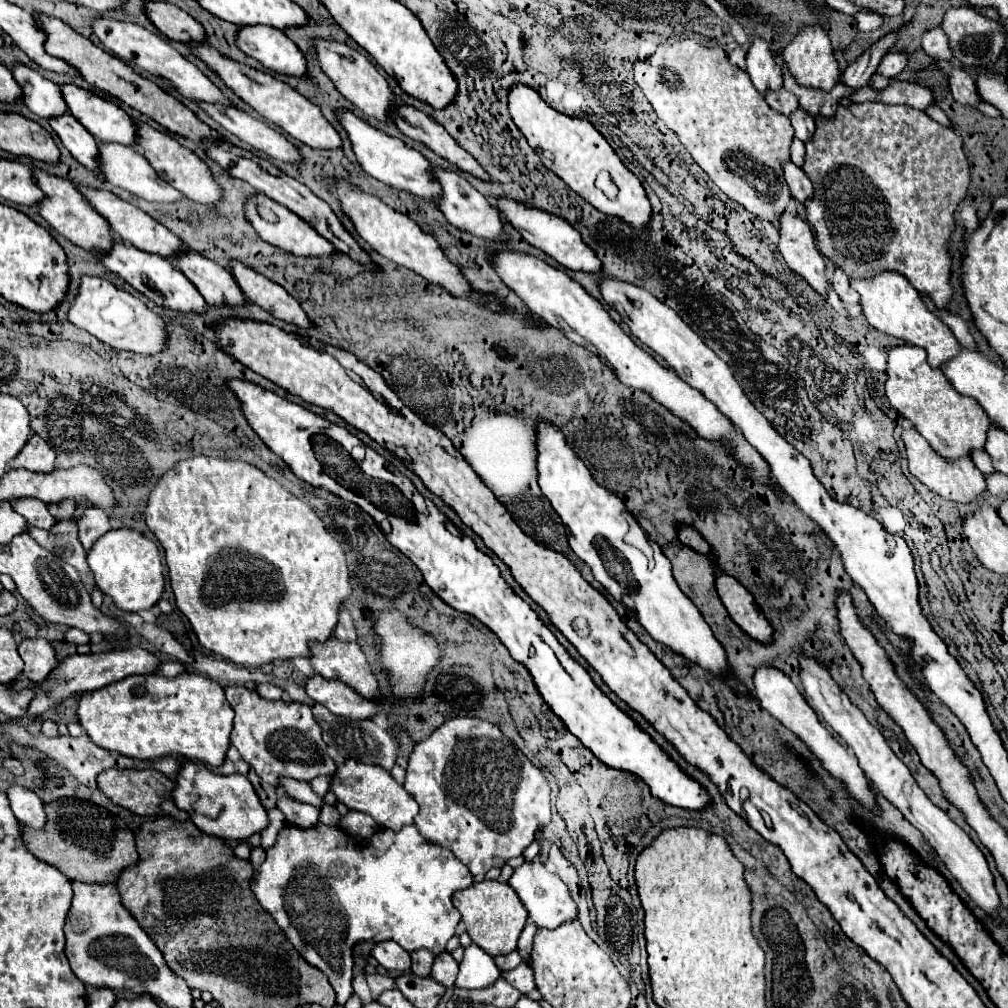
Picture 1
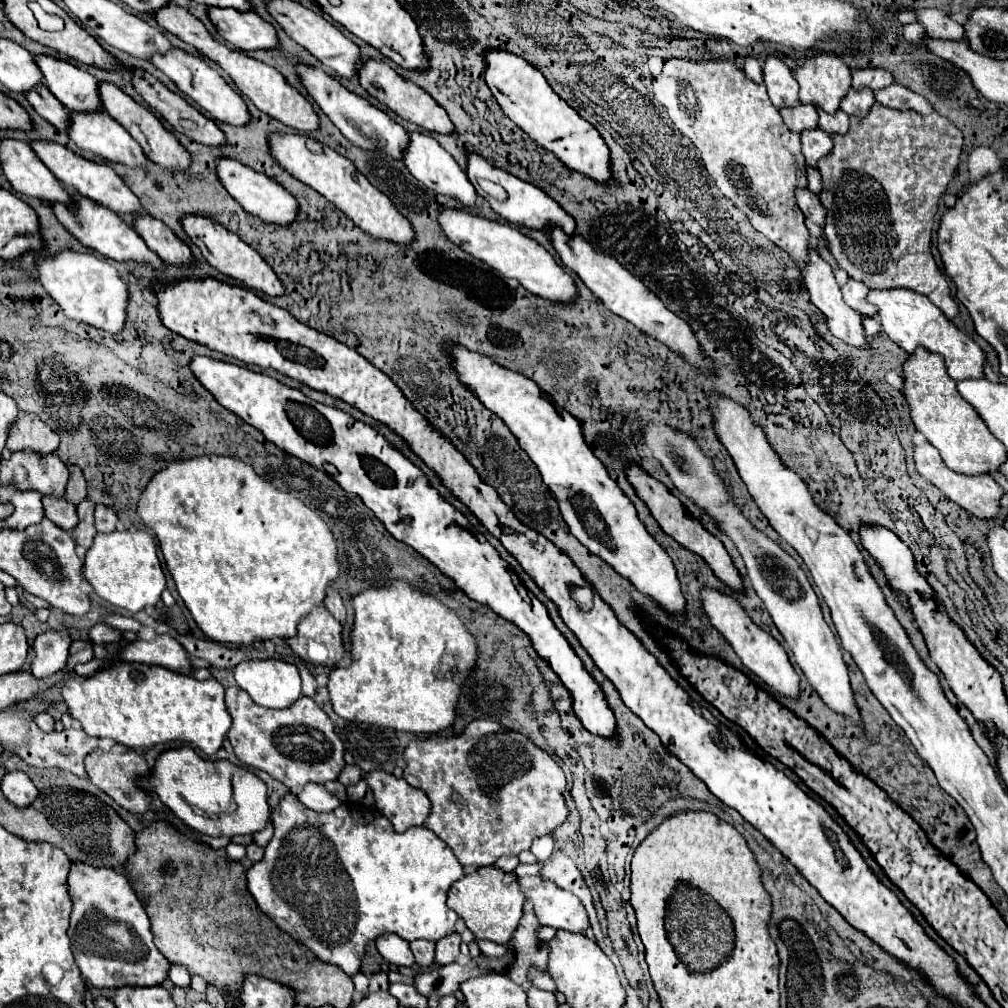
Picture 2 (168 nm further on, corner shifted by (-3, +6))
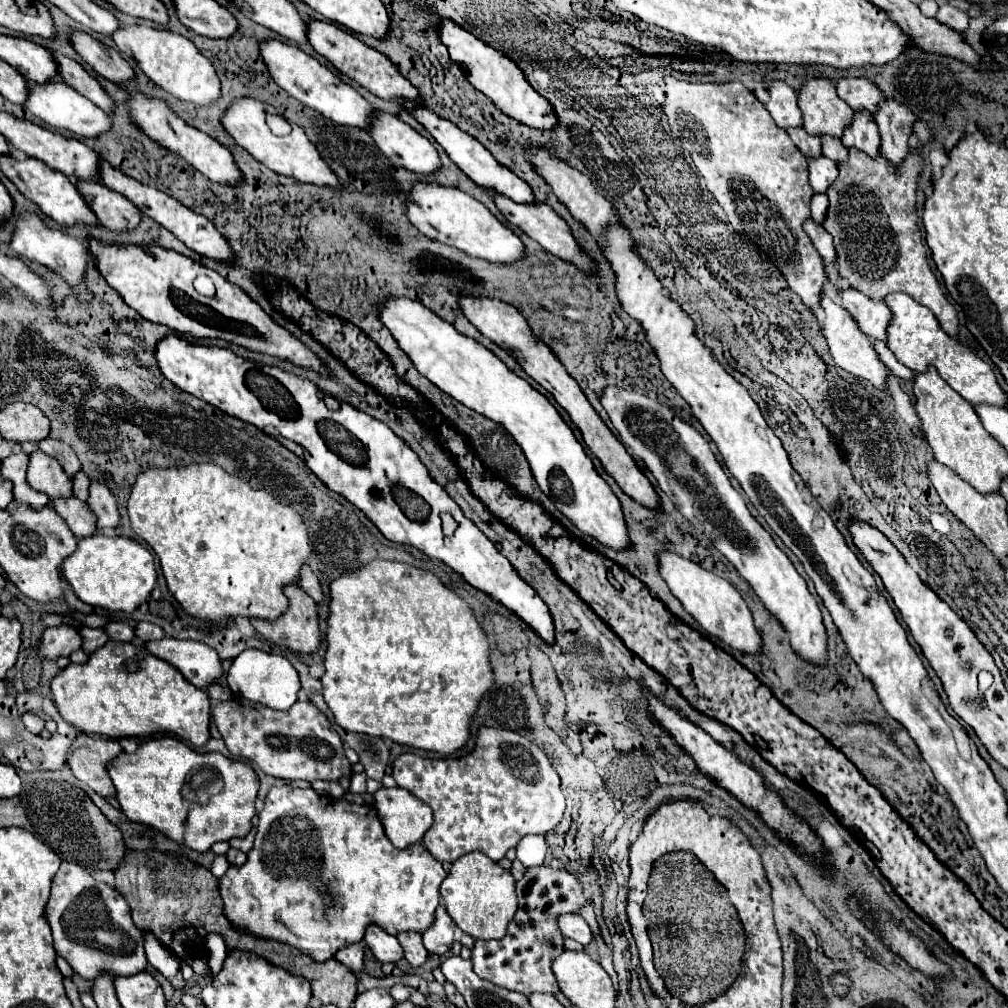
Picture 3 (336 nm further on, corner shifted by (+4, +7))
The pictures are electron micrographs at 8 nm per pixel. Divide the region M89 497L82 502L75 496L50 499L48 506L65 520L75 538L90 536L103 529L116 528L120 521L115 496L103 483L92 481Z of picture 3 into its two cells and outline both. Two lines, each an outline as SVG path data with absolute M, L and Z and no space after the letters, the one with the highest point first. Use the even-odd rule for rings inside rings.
M92 481L89 486L87 505L96 518L96 532L112 527L116 528L120 521L115 496L103 483Z
M75 496L50 499L48 506L53 508L65 520L75 538L96 534L96 518L87 502L82 502Z

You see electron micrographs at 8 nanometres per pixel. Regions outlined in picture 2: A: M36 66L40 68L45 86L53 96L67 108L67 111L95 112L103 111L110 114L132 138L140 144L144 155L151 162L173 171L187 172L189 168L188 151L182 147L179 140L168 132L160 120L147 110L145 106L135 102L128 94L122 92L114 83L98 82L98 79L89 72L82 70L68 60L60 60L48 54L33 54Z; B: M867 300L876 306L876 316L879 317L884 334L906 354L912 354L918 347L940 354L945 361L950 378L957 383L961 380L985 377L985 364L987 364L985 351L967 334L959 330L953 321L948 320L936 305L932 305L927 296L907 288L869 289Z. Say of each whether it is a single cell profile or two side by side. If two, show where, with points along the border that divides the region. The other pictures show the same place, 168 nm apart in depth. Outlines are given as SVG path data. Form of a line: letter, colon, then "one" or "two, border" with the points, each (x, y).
A: two, border (99, 82), (98, 94), (103, 110)
B: one

